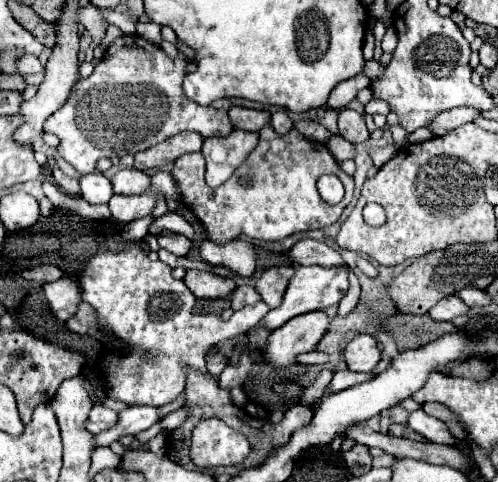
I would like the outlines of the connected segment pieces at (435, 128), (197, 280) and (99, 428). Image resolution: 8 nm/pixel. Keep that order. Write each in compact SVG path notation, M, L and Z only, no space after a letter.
M454 108L448 112L442 112L440 116L436 116L436 120L428 126L436 136L444 136L450 130L456 130L460 126L464 126L466 122L474 122L482 112L478 112L476 108Z
M188 270L184 284L196 298L226 298L236 288L234 280L200 270Z
M96 404L88 416L88 422L86 422L86 428L92 432L92 434L100 434L112 426L116 426L116 420L118 420L118 412L110 410L110 408L104 408L102 404Z

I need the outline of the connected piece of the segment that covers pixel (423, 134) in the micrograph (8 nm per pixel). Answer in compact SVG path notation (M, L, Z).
M427 127L419 128L413 133L407 134L407 141L409 144L424 142L432 138L434 138L434 135Z

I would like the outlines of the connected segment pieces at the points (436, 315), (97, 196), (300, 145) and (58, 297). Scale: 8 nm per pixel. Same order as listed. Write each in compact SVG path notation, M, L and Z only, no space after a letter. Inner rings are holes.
M448 296L448 298L442 298L434 308L430 308L428 316L432 320L442 322L442 320L452 320L456 316L462 316L466 312L468 312L468 306L462 300L458 300L456 296Z
M94 172L94 174L88 174L80 180L80 188L82 188L82 198L88 202L88 204L108 204L108 200L112 198L112 184L110 180L100 174L100 172Z
M270 124L260 130L258 144L246 162L240 164L222 186L212 190L204 180L204 172L206 160L202 152L182 154L172 168L172 176L180 186L186 206L206 226L208 238L218 244L230 242L240 234L256 240L282 240L296 232L324 230L340 218L342 210L350 204L354 190L352 176L342 172L324 144L304 138L296 128L280 136ZM324 174L336 174L346 188L342 202L336 206L326 204L316 190L316 180Z
M60 278L56 282L44 284L44 296L50 304L50 310L56 320L64 322L72 312L76 312L80 302L80 288L76 284L76 278Z

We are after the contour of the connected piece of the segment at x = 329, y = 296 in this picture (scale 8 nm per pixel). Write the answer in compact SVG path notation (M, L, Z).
M298 266L296 274L292 276L288 290L284 294L284 300L278 308L270 310L264 318L262 318L262 328L266 330L276 330L282 324L286 324L290 318L306 314L306 312L314 312L314 310L326 310L328 306L334 306L342 300L342 296L348 290L348 266L344 268L320 268L320 266Z

